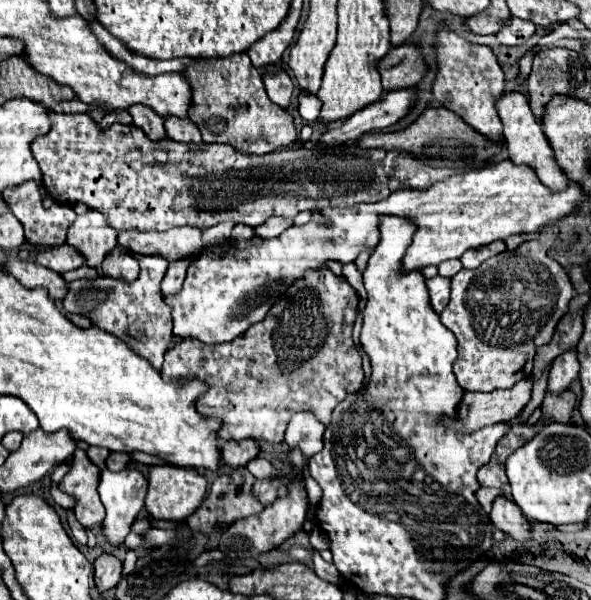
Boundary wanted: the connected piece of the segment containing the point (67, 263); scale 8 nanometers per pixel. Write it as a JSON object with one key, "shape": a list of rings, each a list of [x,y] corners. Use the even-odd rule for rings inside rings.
{"shape":[[[65,243],[65,245],[59,245],[59,247],[51,249],[51,251],[41,253],[39,263],[55,269],[57,273],[65,273],[65,271],[71,271],[71,269],[79,269],[85,263],[85,259],[83,259],[83,255],[79,251],[75,251],[75,247]],[[43,259],[49,259],[51,263],[43,263]]]}

